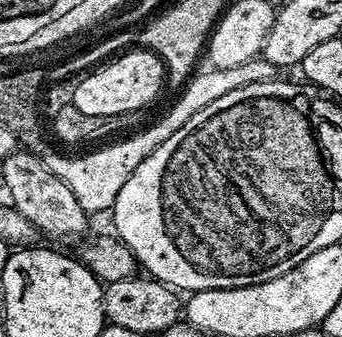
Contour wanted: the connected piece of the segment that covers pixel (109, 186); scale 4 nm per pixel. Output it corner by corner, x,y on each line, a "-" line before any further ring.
262,58
250,60
241,66
208,67
206,71
196,71
187,83
182,85
180,92
183,93
176,98
175,105
160,120
151,120
142,130
132,131
116,139
116,144
104,143
104,148
99,148
96,152
87,152
84,156
62,156
59,152
49,153
50,151
46,153
49,170
53,170
53,174
57,174
57,178
61,178
61,182
65,182
69,190
73,190
73,198
81,202
81,210
95,214
105,211
106,208
107,211
114,209
115,195
121,190
121,186
125,186
125,182
129,182
129,174
133,174
133,170
137,170
137,166
141,166
141,162
145,162
145,158
149,158
149,154
153,154
153,150
157,150
157,146
161,146
165,138
177,134
177,130
181,130
181,126
185,126
185,122
193,118
193,114
205,110
209,102
217,102
217,98
229,94
229,90
241,90
241,86
246,84
274,80
277,76
275,65

